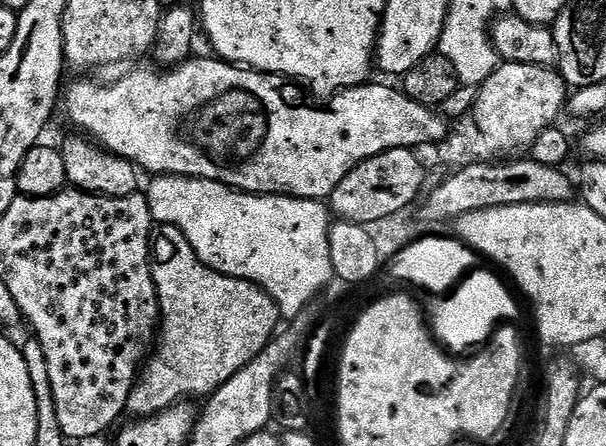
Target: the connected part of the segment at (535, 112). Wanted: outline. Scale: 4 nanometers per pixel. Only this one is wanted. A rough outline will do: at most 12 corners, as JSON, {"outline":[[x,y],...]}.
{"outline":[[502,62],[471,116],[509,155],[558,120],[558,70]]}

